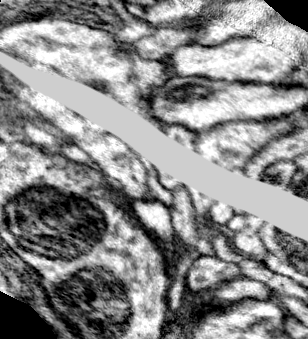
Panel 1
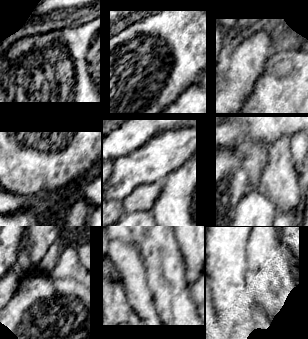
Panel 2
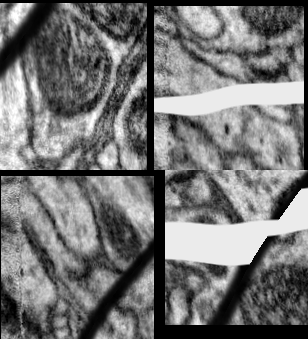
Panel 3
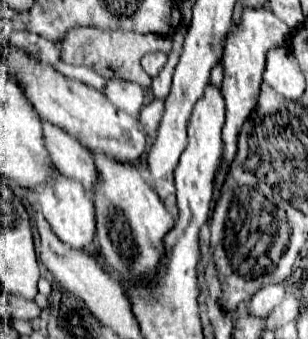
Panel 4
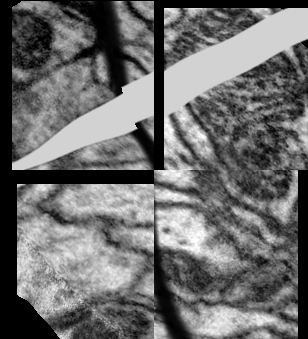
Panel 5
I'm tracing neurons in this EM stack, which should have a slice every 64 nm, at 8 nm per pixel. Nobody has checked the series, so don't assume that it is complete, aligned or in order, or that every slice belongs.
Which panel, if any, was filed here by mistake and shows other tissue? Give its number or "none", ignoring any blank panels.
none

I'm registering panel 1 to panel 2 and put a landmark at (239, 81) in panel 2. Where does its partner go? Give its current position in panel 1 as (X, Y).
(34, 121)

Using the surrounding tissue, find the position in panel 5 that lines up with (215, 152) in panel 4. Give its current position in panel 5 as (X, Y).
(188, 143)

